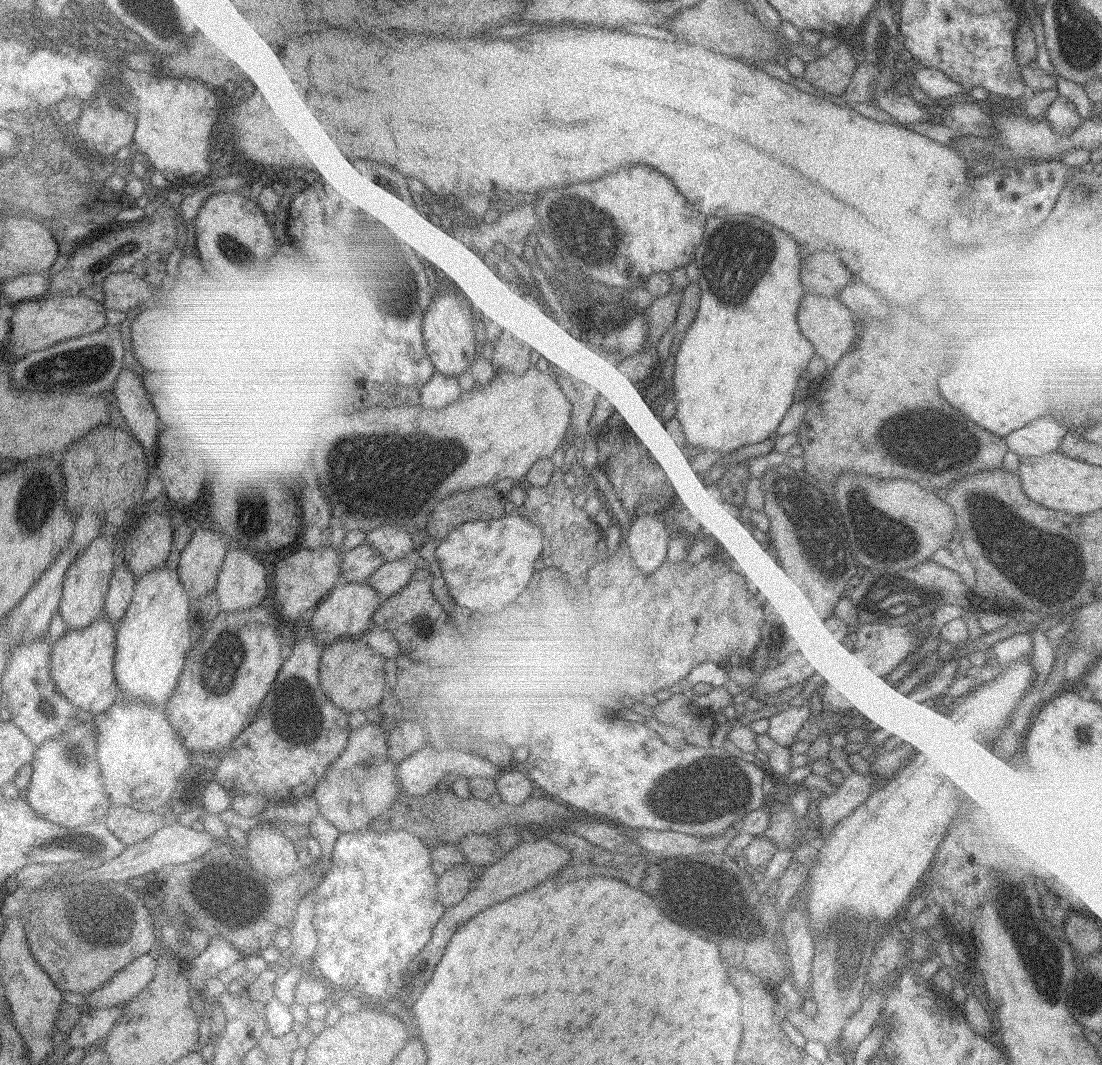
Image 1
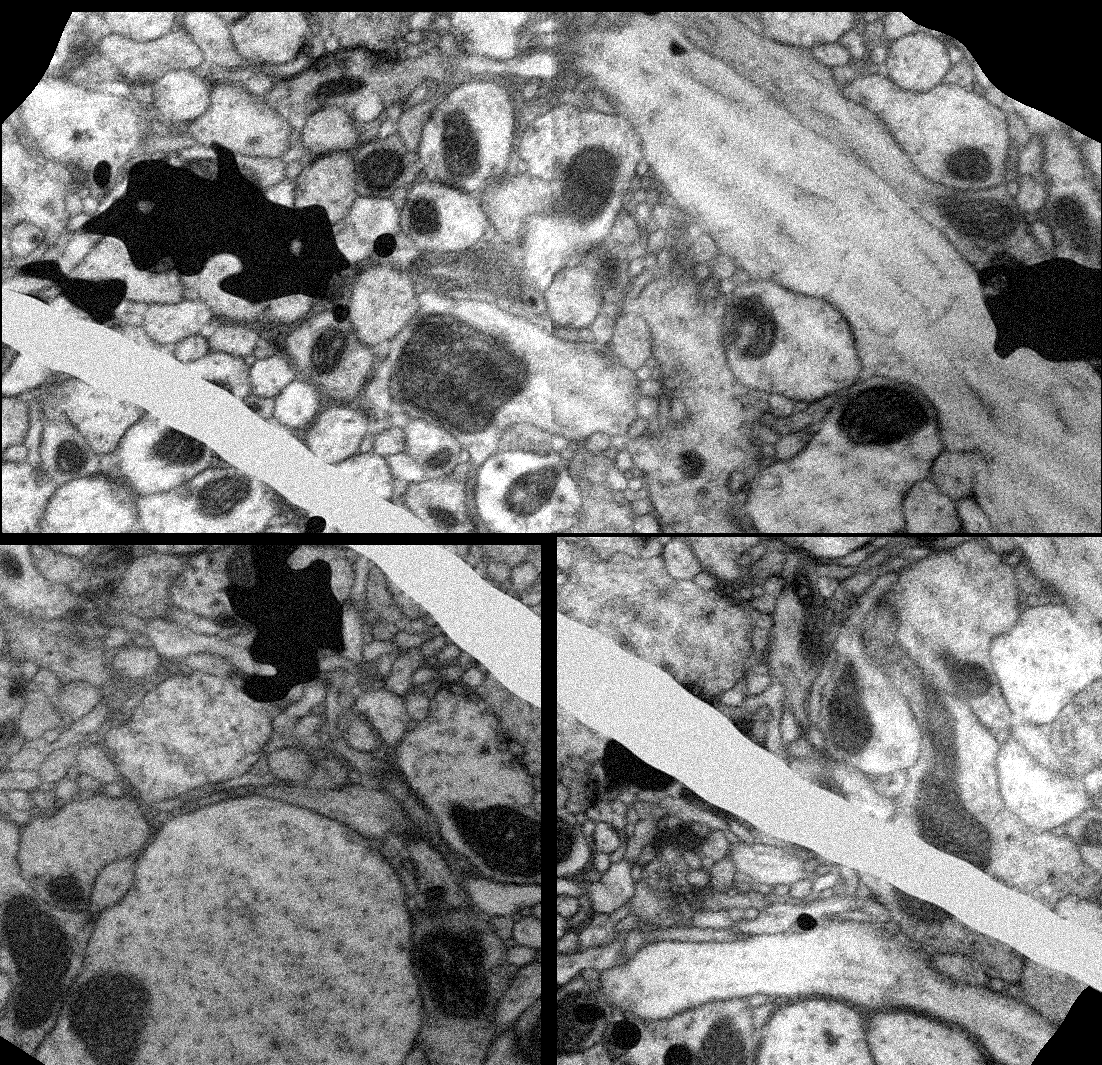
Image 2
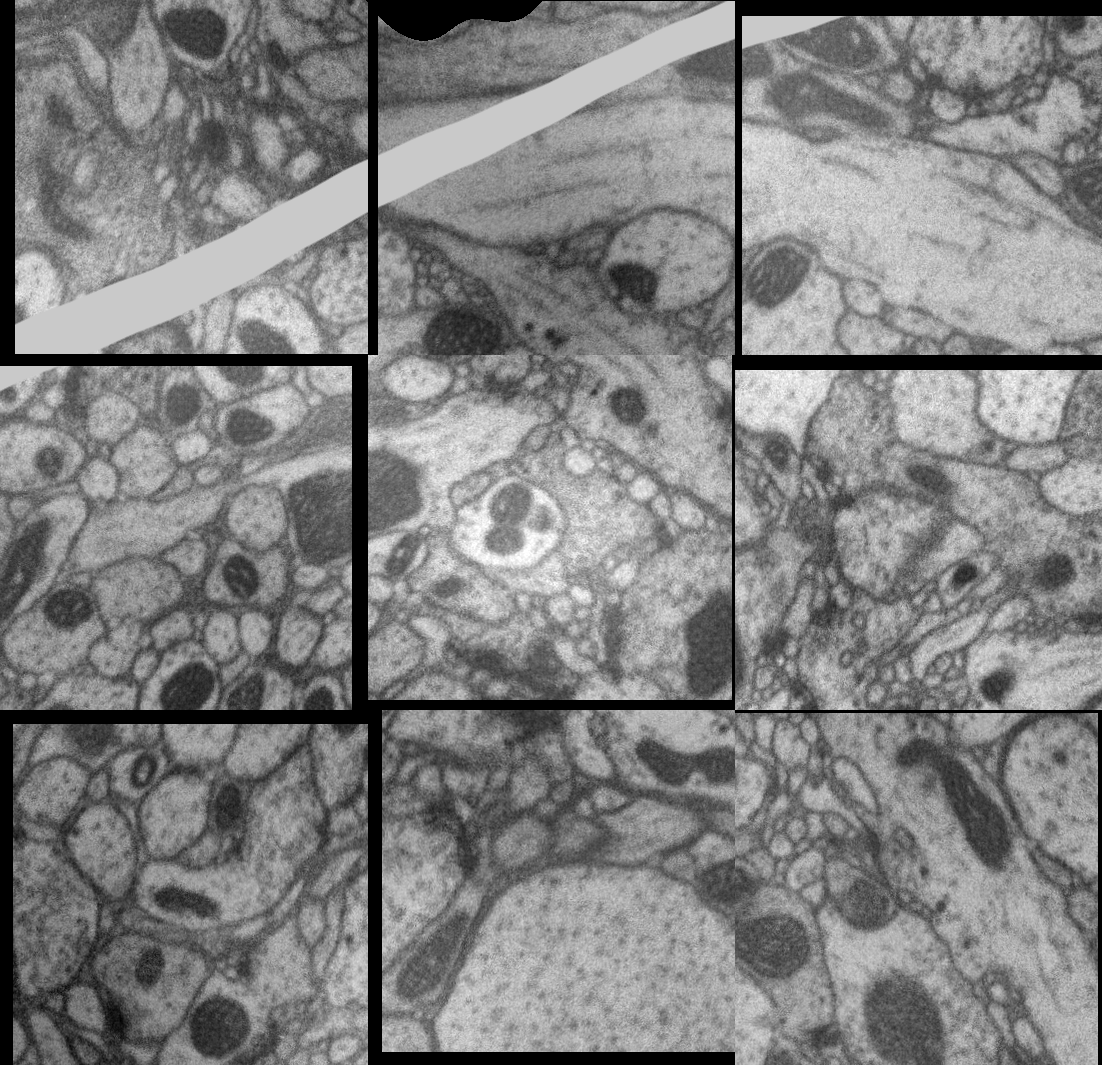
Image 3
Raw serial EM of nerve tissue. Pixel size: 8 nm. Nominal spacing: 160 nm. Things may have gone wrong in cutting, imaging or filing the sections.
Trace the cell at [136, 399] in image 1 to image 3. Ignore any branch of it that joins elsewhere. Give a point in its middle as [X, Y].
[98, 481]

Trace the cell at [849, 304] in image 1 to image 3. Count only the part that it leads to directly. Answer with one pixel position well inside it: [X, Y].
[919, 325]

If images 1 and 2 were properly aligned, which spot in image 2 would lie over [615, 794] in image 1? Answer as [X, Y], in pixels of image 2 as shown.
[450, 803]

